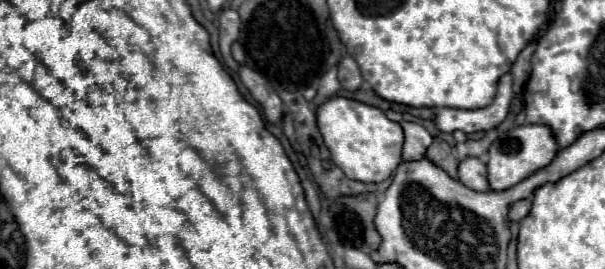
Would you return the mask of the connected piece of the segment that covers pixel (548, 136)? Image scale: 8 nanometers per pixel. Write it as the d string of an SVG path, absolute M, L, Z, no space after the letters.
M523 124L509 130L503 138L495 140L489 148L489 162L487 162L487 180L489 188L499 192L519 184L523 178L531 176L531 172L545 168L557 154L559 146L553 132L541 124Z

